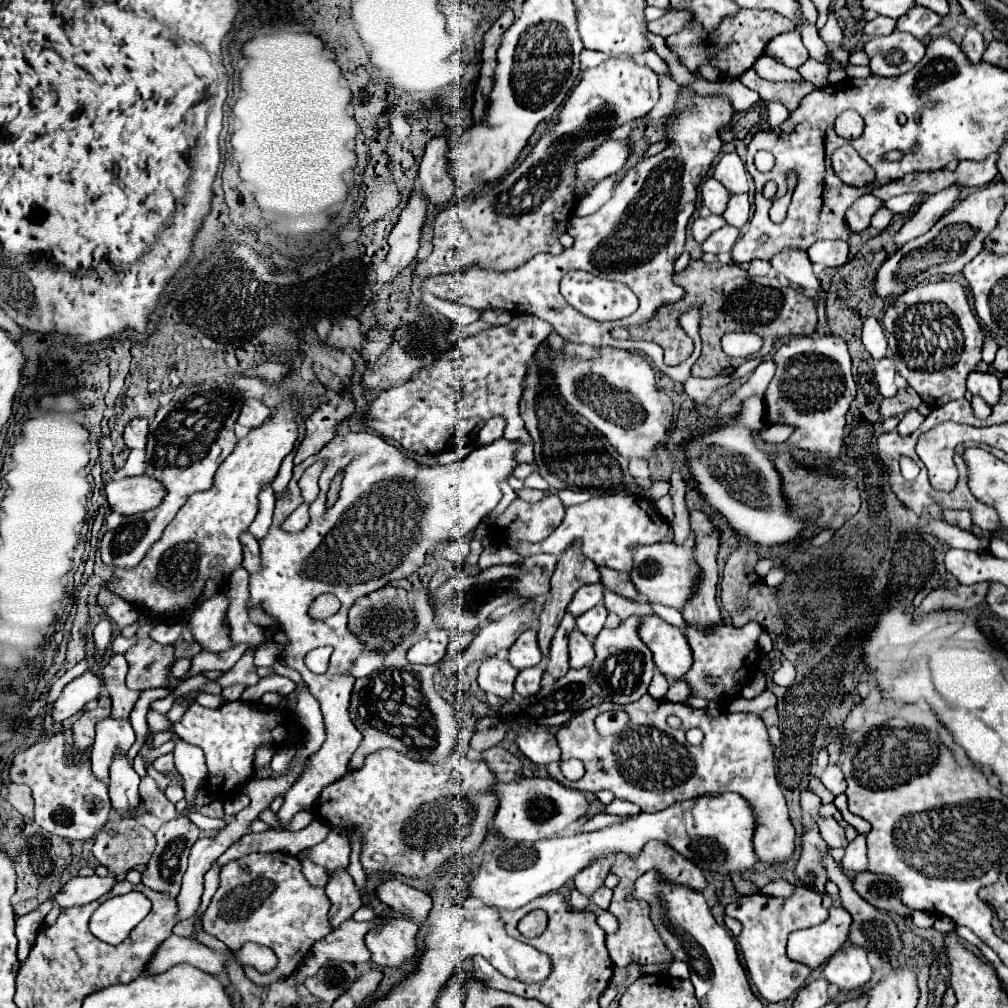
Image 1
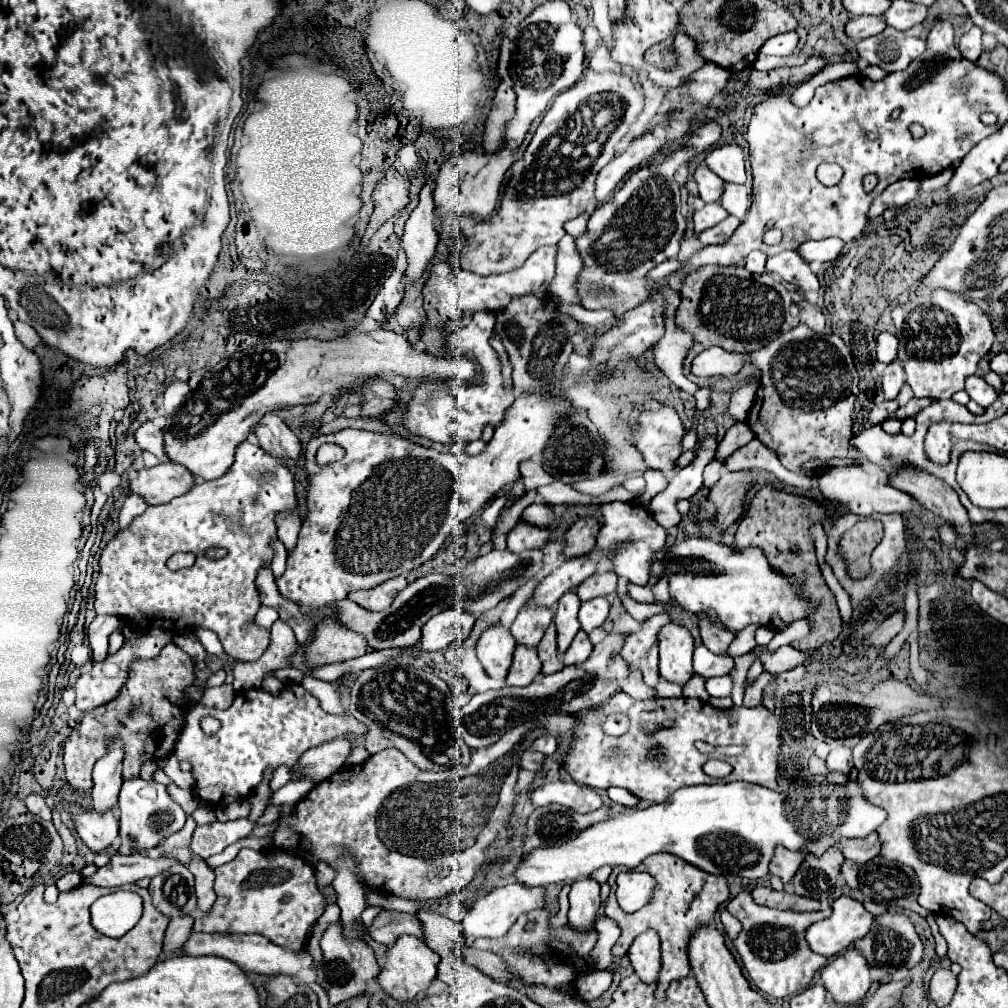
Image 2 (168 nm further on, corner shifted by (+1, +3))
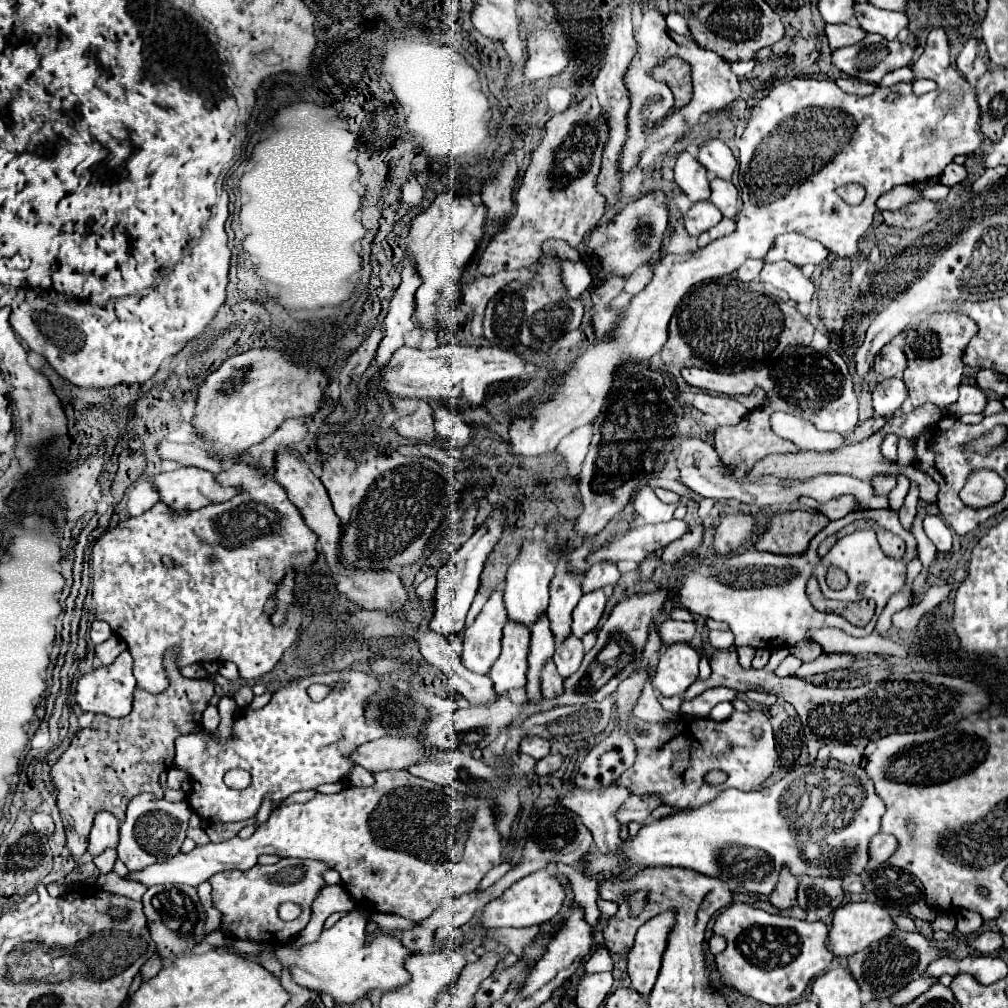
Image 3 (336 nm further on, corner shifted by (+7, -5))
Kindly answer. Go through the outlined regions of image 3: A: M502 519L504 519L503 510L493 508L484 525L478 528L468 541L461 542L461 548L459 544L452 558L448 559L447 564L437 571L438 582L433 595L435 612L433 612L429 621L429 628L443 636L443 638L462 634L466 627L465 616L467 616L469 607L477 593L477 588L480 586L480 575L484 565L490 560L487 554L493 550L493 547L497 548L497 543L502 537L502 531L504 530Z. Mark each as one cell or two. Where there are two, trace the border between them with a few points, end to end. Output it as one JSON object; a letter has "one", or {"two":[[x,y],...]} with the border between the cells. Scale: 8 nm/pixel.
{"A":"one"}

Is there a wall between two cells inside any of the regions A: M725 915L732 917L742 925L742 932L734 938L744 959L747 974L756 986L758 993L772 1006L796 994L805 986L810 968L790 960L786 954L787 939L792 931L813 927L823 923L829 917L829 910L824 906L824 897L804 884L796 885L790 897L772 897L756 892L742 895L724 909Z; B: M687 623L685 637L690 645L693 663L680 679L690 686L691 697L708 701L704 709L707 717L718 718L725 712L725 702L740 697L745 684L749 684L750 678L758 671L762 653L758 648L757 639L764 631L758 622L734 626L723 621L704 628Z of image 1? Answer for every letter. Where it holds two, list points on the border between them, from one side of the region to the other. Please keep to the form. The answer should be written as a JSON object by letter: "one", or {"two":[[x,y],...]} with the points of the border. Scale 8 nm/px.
{"A":"one","B":"one"}

